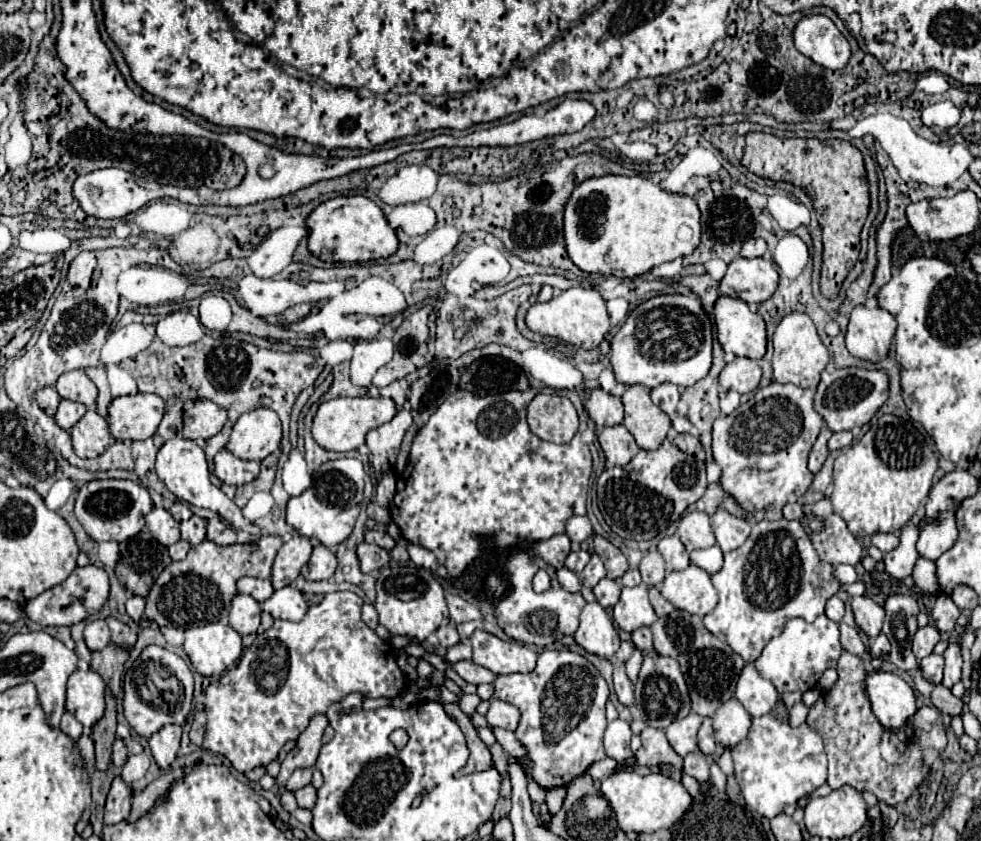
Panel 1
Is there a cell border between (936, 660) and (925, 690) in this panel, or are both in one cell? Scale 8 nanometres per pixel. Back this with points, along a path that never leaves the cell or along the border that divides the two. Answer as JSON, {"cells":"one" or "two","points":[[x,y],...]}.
{"cells":"two","points":[[918,668],[921,668],[921,671],[923,672],[923,675],[927,678],[927,681],[929,681],[929,683],[932,683],[934,686]]}

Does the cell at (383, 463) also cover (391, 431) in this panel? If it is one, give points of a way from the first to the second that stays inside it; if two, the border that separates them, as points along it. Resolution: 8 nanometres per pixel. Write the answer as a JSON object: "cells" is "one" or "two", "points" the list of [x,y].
{"cells":"one","points":[[381,447]]}

